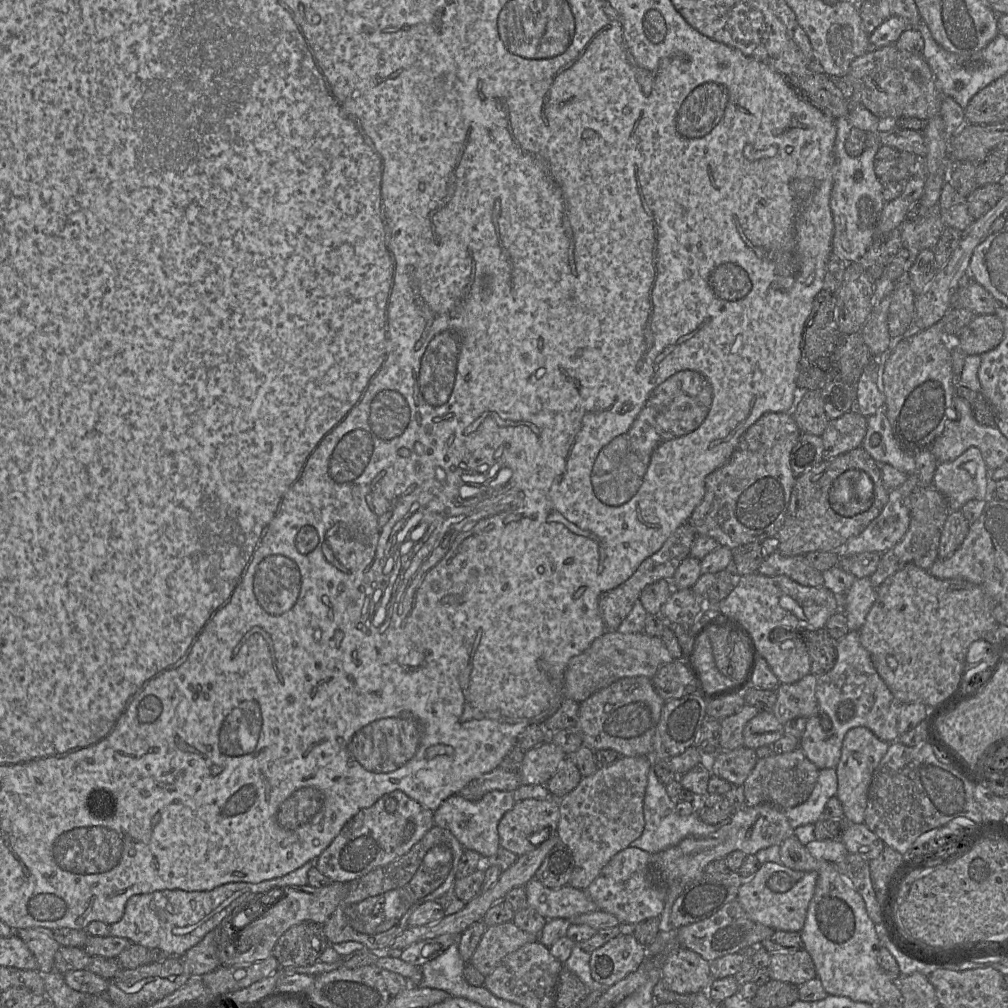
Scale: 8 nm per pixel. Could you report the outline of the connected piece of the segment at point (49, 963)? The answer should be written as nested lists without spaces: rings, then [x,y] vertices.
[[[44,927],[15,930],[37,960],[37,972],[42,975],[54,971],[54,956],[61,945],[55,940],[53,931]]]

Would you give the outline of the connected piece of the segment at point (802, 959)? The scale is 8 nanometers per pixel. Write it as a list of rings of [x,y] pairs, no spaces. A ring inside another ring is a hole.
[[[800,948],[795,952],[771,953],[770,978],[789,982],[797,986],[816,977],[816,970],[810,954]]]

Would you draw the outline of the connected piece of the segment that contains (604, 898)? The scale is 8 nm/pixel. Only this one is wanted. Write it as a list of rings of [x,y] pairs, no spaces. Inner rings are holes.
[[[632,846],[613,856],[585,891],[598,910],[614,915],[620,924],[637,924],[659,917],[666,898],[666,888],[654,879],[651,854]]]

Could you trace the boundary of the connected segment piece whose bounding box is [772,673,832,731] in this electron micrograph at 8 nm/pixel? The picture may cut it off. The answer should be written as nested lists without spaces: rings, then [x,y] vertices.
[[[809,673],[795,683],[779,685],[778,697],[772,711],[782,725],[798,717],[819,716],[822,728],[825,731],[831,729],[830,718],[823,714],[819,707],[816,684],[817,676]]]

